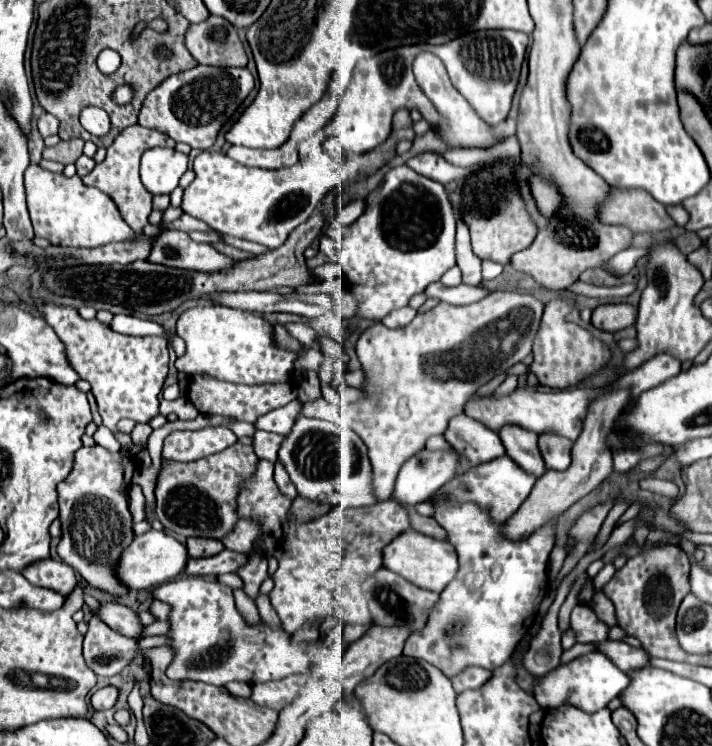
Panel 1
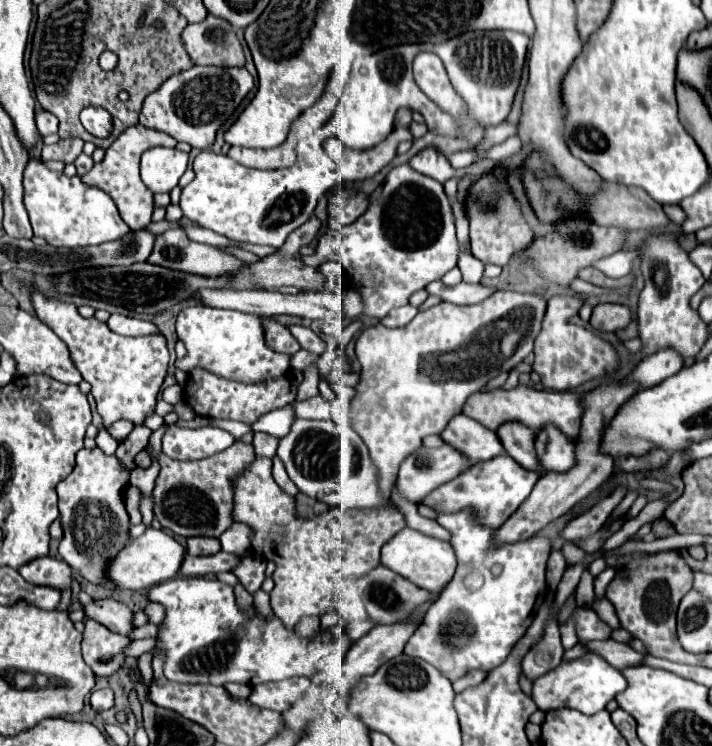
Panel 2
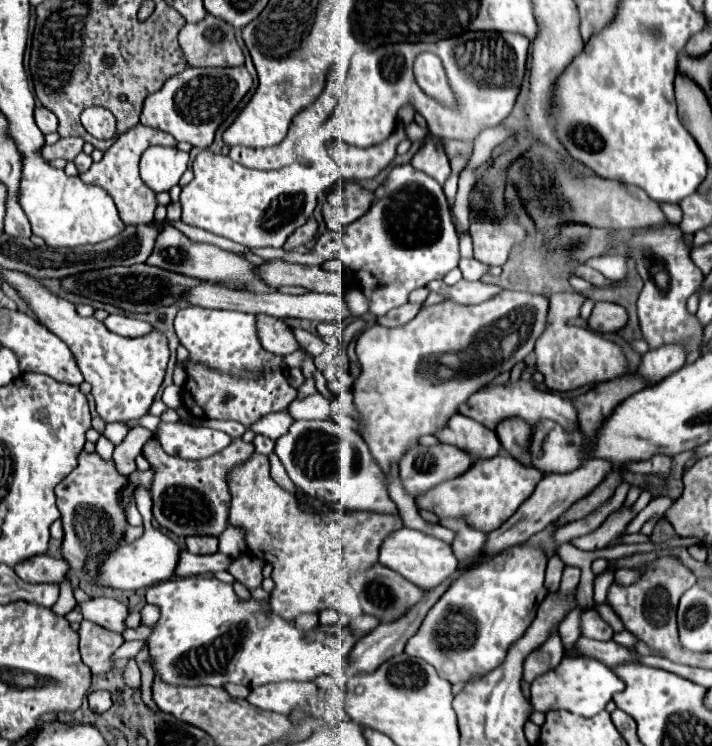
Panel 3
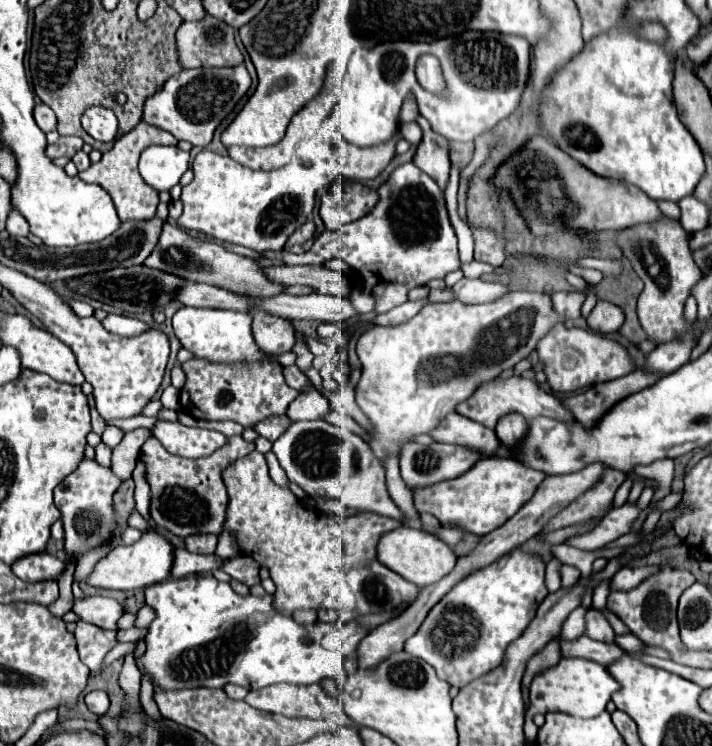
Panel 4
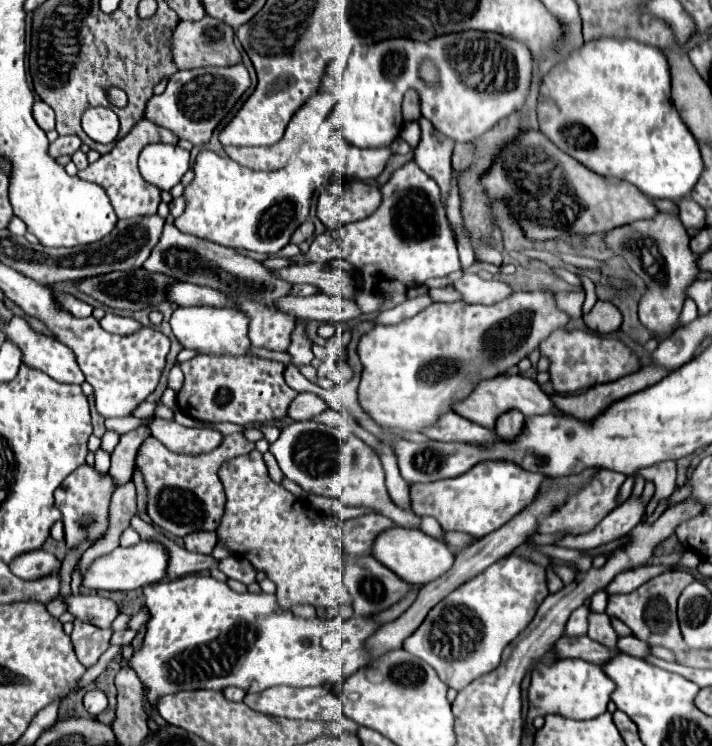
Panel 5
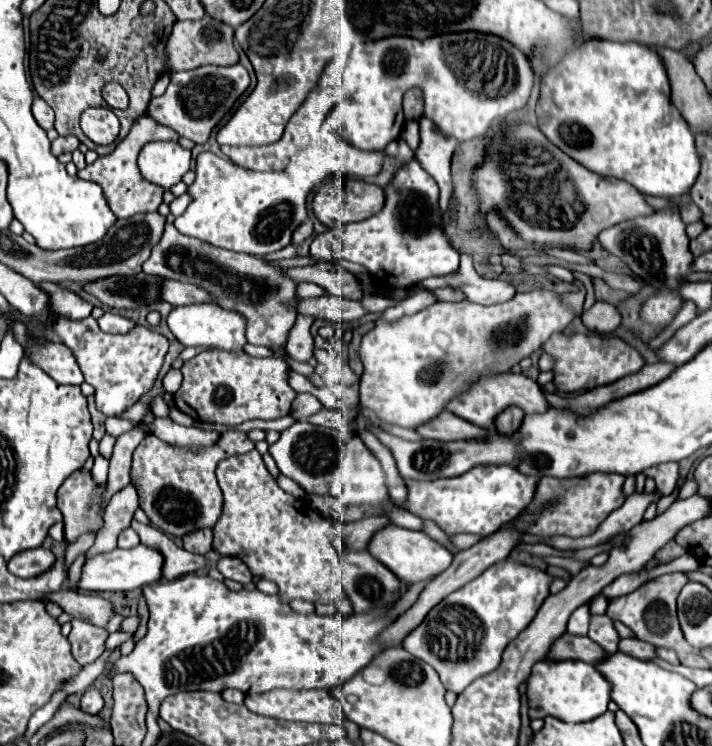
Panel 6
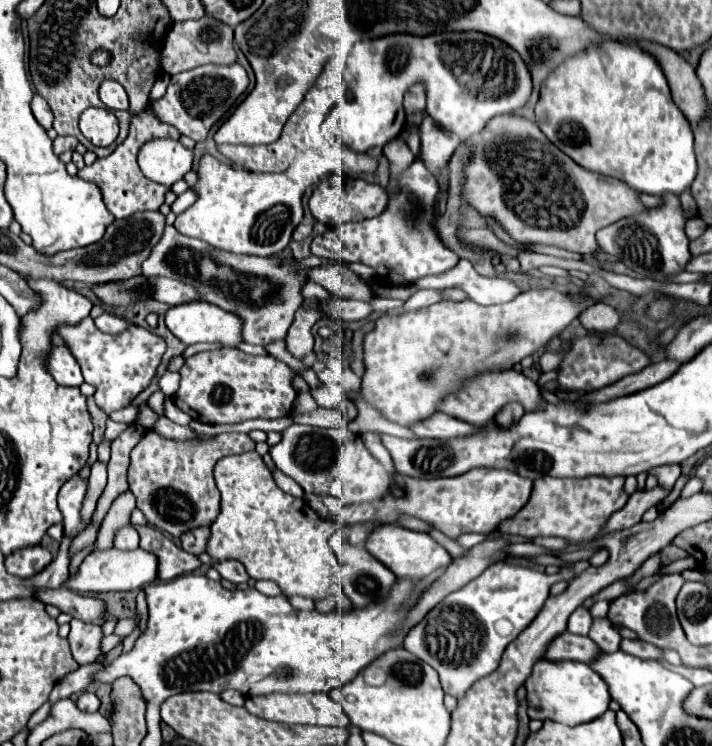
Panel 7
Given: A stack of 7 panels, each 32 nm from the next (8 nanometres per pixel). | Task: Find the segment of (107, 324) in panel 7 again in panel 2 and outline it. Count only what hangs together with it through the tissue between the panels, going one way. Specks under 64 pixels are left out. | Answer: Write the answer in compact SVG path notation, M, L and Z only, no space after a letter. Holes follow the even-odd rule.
M112 314L110 320L106 322L108 328L116 334L124 334L124 336L148 336L148 334L160 334L158 326L148 322L148 320L140 320L140 318L132 318L132 316L124 316L124 314Z

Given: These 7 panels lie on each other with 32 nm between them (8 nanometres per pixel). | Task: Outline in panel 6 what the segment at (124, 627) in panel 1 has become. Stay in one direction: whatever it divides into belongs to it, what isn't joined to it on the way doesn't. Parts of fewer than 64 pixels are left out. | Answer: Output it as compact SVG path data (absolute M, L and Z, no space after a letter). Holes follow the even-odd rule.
M58 590L52 596L48 596L50 602L60 604L72 618L96 624L100 628L106 628L106 624L114 616L114 606L110 600L104 600L94 594L78 594L72 590Z

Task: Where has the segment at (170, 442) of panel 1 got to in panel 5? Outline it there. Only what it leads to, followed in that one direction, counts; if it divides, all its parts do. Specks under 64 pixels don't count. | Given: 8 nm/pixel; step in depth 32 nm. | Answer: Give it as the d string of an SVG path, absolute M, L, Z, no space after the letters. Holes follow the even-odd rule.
M154 418L150 432L172 452L180 454L204 454L218 448L224 436L216 430L206 428L186 428L178 422Z

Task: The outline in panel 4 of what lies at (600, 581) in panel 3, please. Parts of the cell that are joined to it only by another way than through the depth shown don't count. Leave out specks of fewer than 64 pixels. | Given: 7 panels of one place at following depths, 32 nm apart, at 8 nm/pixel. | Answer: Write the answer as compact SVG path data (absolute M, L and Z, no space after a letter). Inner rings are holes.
M610 578L606 580L600 580L594 588L594 596L592 596L592 608L596 610L602 610L606 606L606 598L608 598L608 592L610 592Z

